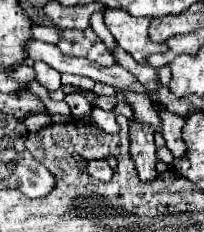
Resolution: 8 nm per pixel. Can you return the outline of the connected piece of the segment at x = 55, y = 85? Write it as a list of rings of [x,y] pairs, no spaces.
[[[36,62],[34,64],[34,70],[36,70],[36,80],[48,90],[48,92],[56,92],[60,90],[60,72],[56,72],[54,68],[46,66],[44,62]]]

